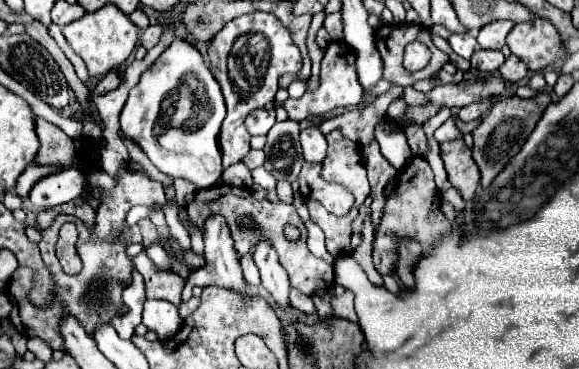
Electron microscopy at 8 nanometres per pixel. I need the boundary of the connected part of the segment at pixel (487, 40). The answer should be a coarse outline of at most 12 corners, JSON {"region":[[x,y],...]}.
{"region":[[513,21],[485,25],[477,43],[483,49],[501,49]]}

